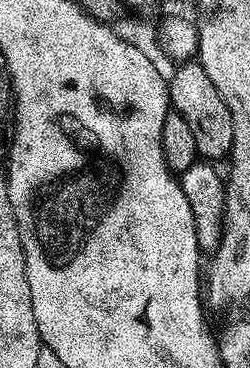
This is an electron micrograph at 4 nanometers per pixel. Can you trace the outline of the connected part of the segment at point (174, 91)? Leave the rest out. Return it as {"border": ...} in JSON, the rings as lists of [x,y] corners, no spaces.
{"border":[[[184,62],[168,80],[168,103],[171,111],[182,114],[194,134],[197,157],[208,162],[222,161],[231,153],[234,142],[234,127],[231,112],[218,89],[210,82],[210,77],[199,62]]]}

